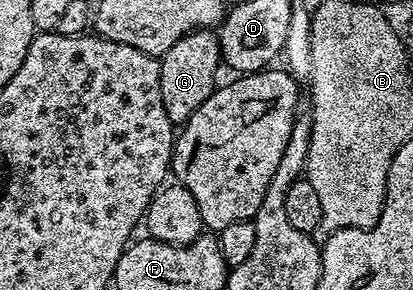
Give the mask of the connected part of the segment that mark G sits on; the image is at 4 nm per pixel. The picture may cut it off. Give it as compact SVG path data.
M211 30L188 32L163 53L159 60L159 89L165 114L169 114L172 125L186 124L187 119L211 97L217 87L215 71L218 68L221 68L219 38Z

